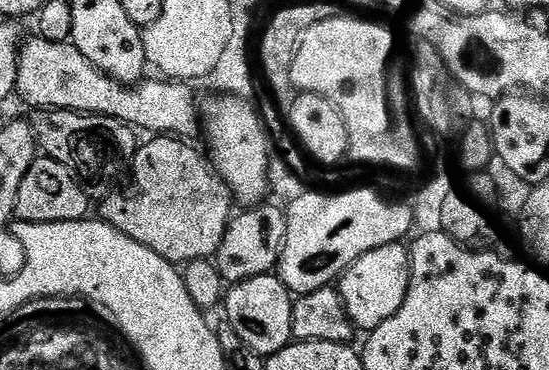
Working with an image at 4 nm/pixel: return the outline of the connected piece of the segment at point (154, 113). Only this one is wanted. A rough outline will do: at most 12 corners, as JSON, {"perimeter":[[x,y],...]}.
{"perimeter":[[22,41],[16,97],[157,136],[197,130],[181,80],[125,86],[72,41]]}

